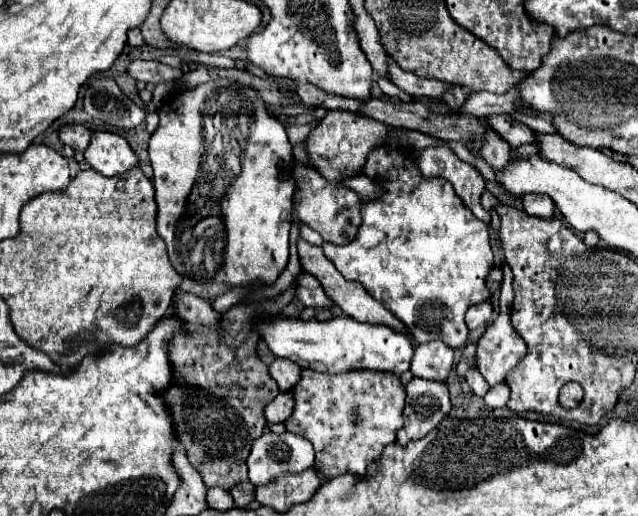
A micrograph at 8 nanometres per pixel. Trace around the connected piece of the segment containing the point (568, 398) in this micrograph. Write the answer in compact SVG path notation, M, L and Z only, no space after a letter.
M565 383L561 387L561 395L559 395L559 403L567 409L573 409L581 403L583 399L583 387L579 383Z

